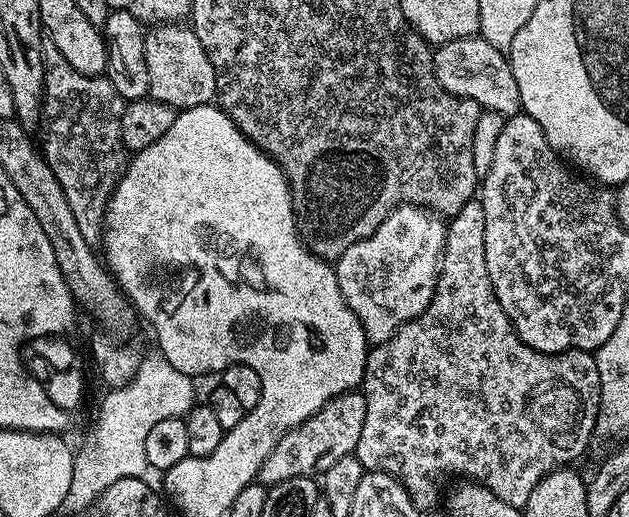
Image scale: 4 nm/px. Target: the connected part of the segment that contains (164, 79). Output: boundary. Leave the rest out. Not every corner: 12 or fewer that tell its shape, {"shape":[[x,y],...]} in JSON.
{"shape":[[184,22],[149,27],[148,96],[211,104],[216,75]]}

